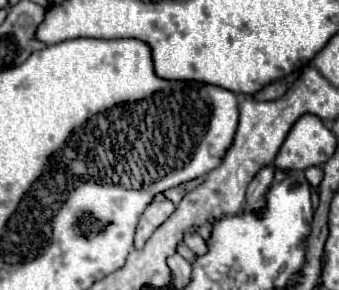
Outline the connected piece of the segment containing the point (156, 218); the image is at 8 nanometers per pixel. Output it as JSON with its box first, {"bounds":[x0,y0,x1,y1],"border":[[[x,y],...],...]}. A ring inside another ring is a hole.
{"bounds":[134,200,176,248],"border":[[[170,200],[152,202],[152,204],[146,208],[146,212],[142,214],[142,218],[140,218],[134,246],[136,246],[136,248],[142,248],[142,246],[146,244],[146,240],[152,236],[152,232],[154,232],[162,222],[166,222],[166,218],[170,218],[170,214],[172,214],[174,210],[176,210],[176,206],[174,206]]]}

